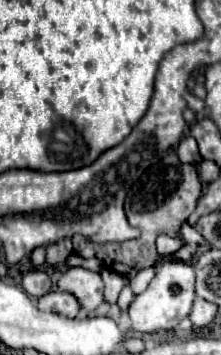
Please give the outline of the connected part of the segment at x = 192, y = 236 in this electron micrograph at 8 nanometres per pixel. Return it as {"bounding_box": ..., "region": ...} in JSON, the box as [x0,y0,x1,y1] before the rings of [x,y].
{"bounding_box":[180,221,204,245],"region":[[[188,221],[182,223],[182,227],[180,227],[180,237],[182,237],[184,241],[188,241],[188,243],[196,243],[196,245],[202,245],[202,243],[204,243],[202,235],[200,235]]]}

